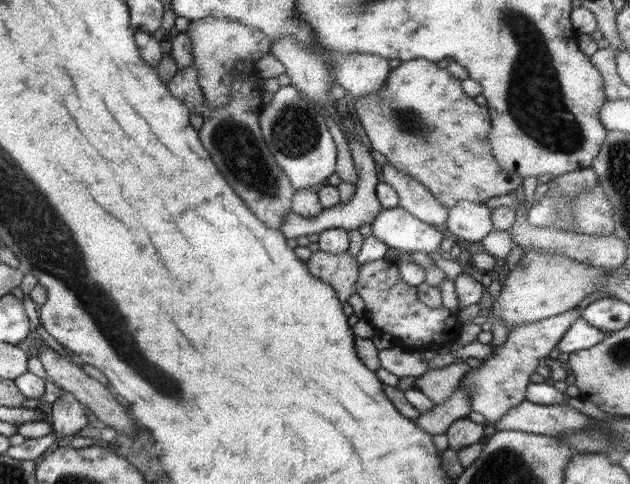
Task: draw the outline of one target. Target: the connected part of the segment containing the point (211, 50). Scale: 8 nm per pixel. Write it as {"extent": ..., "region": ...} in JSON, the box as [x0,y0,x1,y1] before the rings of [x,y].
{"extent":[186,18,271,108],"region":[[[202,18],[202,20],[192,21],[186,30],[186,36],[190,39],[190,52],[195,58],[192,60],[192,67],[198,71],[198,83],[202,87],[202,94],[205,105],[210,108],[220,108],[224,106],[231,95],[230,85],[235,82],[232,74],[236,60],[248,60],[256,64],[264,54],[271,52],[270,38],[262,34],[258,28],[238,24],[238,20],[230,18]]]}

